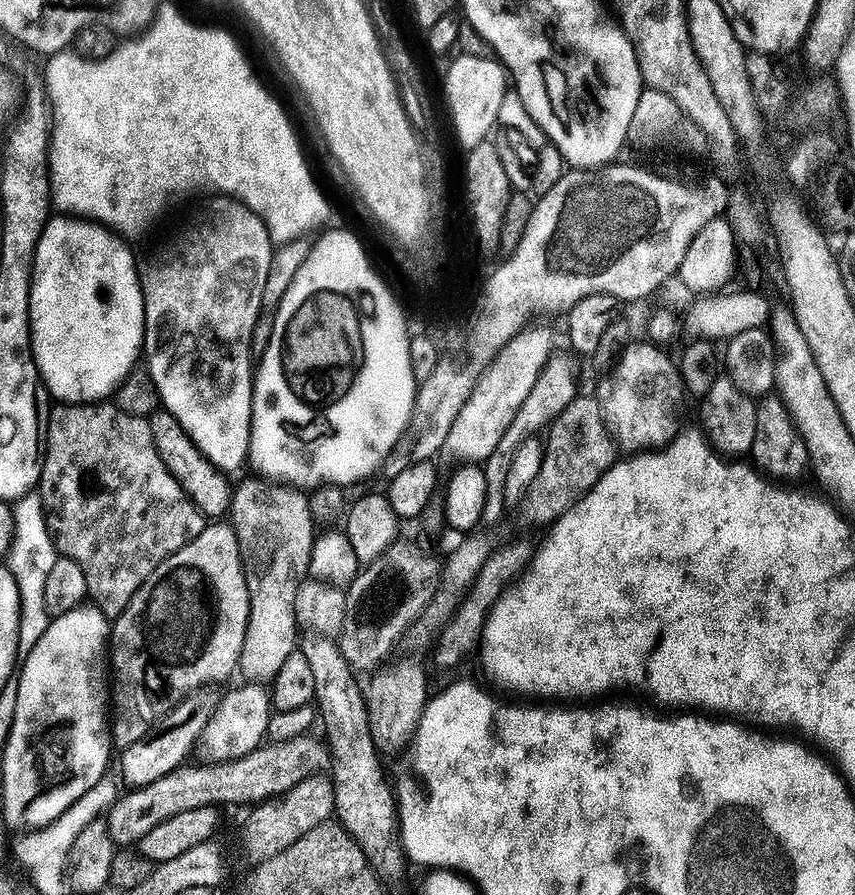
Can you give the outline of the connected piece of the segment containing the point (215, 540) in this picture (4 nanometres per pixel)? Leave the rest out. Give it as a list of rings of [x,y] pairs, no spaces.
[[[228,522],[209,523],[202,533],[193,537],[178,553],[170,557],[155,572],[158,576],[172,575],[172,571],[196,569],[203,572],[220,572],[216,584],[220,584],[218,610],[221,615],[220,632],[212,632],[212,644],[204,644],[204,652],[212,656],[200,656],[200,668],[204,668],[204,683],[208,688],[224,683],[239,669],[242,646],[245,645],[246,630],[249,628],[250,596],[245,582],[244,563],[236,529]]]

